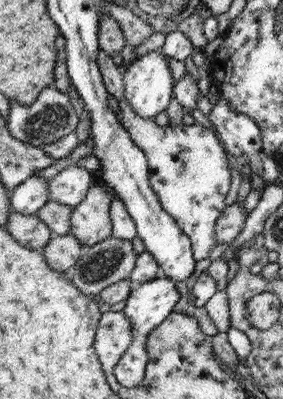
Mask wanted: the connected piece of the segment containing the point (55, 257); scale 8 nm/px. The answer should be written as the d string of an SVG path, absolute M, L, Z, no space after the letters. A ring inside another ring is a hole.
M69 233L52 236L44 245L43 259L54 271L64 272L72 267L81 252L79 241Z

